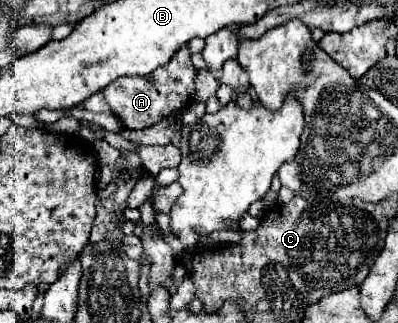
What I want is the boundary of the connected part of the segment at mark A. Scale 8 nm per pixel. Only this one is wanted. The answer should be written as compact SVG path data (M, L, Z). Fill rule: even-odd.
M181 47L181 51L177 51L177 55L173 55L165 67L159 67L157 71L141 77L115 79L109 83L109 87L105 87L103 95L109 109L123 121L127 129L147 129L185 109L193 101L195 75L197 69L191 63L191 53L187 47Z

